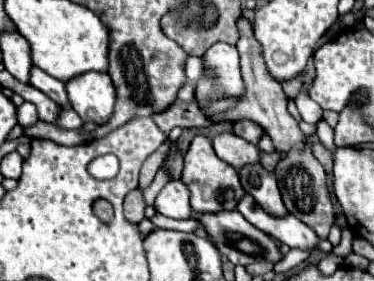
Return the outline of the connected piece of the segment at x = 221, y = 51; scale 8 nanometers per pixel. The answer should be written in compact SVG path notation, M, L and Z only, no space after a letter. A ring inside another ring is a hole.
M214 43L206 51L204 59L218 75L218 83L198 81L198 85L196 85L196 101L198 103L204 99L222 99L222 97L244 93L246 87L242 85L240 57L238 57L238 49L234 45Z

